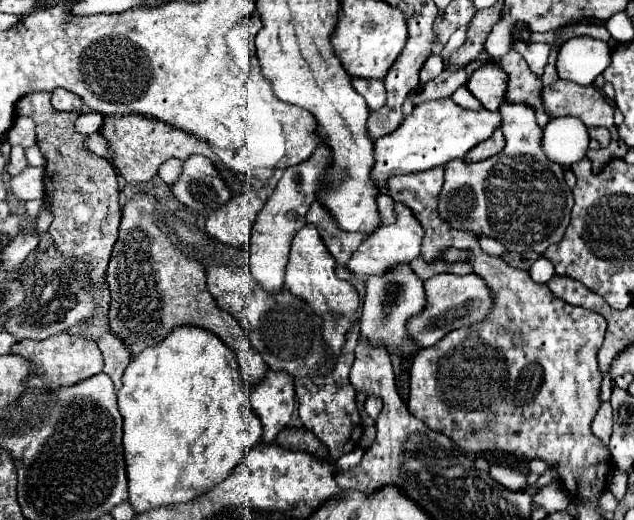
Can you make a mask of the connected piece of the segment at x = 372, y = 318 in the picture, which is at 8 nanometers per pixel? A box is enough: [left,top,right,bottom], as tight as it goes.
[361,265,425,355]

